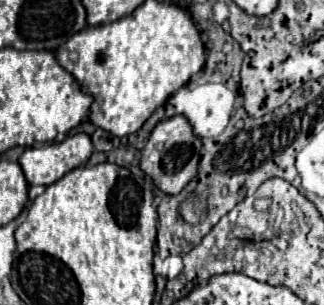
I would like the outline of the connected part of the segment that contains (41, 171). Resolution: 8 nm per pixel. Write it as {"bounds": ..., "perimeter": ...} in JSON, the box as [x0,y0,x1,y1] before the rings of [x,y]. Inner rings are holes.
{"bounds":[18,133,94,185],"perimeter":[[[86,133],[66,137],[62,143],[26,149],[18,163],[30,185],[52,185],[68,171],[84,165],[94,151],[92,139]]]}

